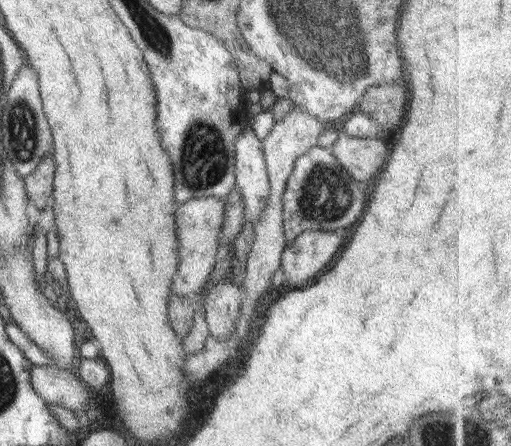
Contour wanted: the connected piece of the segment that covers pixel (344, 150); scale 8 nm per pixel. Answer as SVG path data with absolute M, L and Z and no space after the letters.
M341 132L330 151L339 164L363 186L379 172L390 153L390 147L377 136L355 138Z

